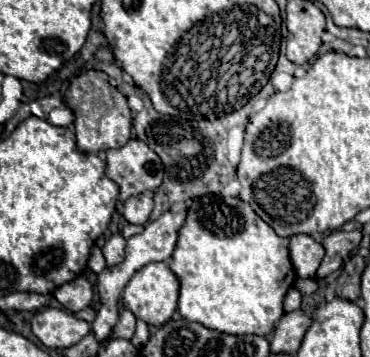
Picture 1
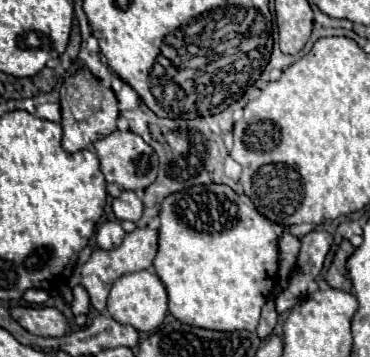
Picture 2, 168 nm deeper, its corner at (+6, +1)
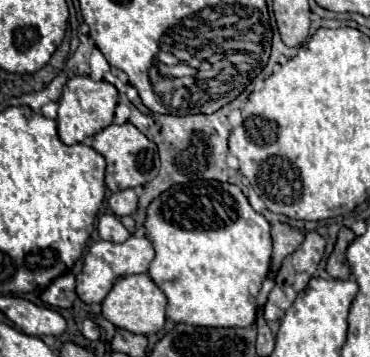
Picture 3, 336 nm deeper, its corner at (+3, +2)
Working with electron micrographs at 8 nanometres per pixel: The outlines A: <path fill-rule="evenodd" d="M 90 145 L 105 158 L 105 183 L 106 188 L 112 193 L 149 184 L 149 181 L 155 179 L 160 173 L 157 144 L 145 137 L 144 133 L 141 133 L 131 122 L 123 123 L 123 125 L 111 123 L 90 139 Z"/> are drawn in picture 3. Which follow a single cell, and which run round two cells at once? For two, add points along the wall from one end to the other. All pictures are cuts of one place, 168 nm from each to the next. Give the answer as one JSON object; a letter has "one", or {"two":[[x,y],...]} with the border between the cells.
{"A":"one"}

